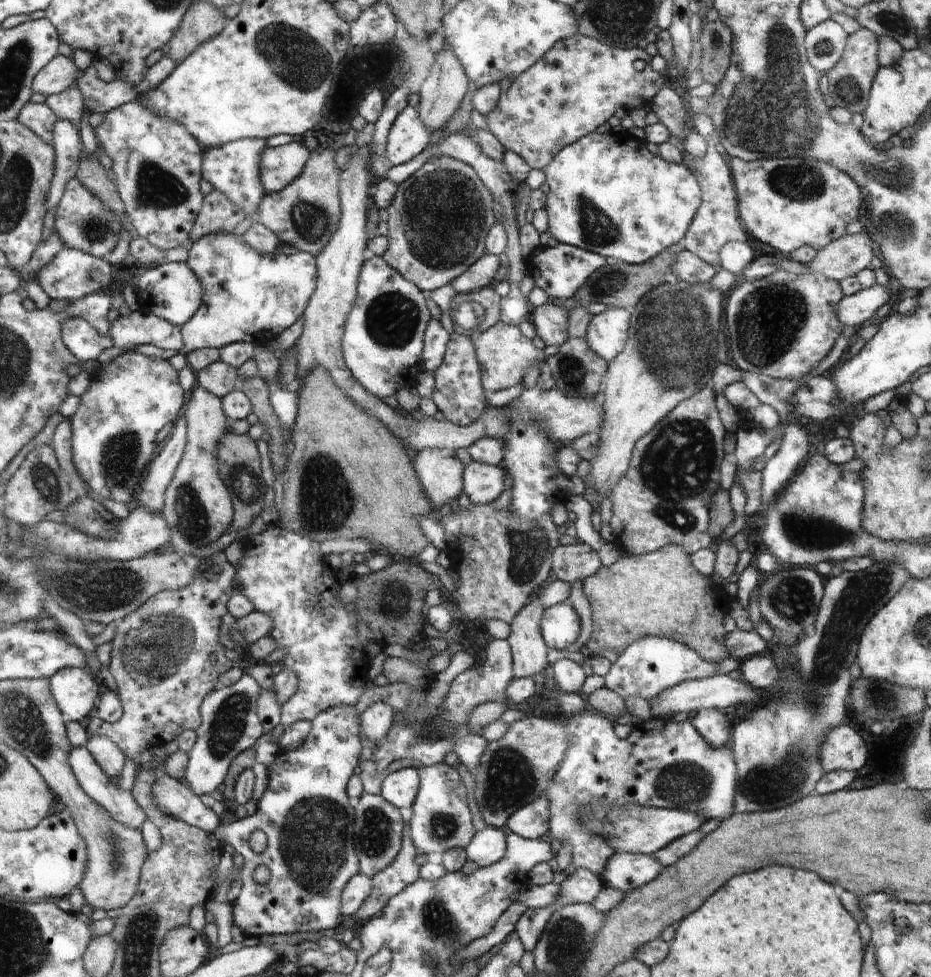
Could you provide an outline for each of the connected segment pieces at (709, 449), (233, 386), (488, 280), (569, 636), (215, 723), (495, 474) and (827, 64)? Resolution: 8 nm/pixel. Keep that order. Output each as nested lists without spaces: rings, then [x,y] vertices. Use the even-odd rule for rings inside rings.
[[[712,383],[702,386],[690,398],[683,400],[658,426],[638,439],[629,470],[608,496],[612,504],[610,526],[613,528],[614,543],[633,555],[645,555],[670,545],[680,546],[690,555],[702,548],[715,548],[720,539],[708,534],[708,510],[712,494],[722,488],[722,482],[726,482],[722,476],[722,464],[732,457],[730,448],[726,448],[726,440],[730,440],[730,432],[720,420]]]
[[[223,360],[215,362],[210,368],[196,374],[197,385],[220,398],[226,398],[239,387],[238,378],[240,378],[240,372],[237,368],[226,364]]]
[[[490,253],[481,256],[464,275],[460,275],[453,280],[454,290],[458,293],[467,293],[492,286],[494,276],[496,276],[498,268],[501,267],[500,259],[498,255]]]
[[[562,602],[546,607],[541,632],[552,654],[570,648],[580,634],[580,618],[574,606]]]
[[[246,671],[241,679],[229,687],[212,691],[202,705],[203,724],[197,730],[198,742],[190,752],[190,764],[186,770],[186,782],[200,796],[222,791],[232,770],[234,760],[244,750],[254,747],[258,738],[265,734],[257,714],[256,702],[262,689]]]
[[[471,461],[464,465],[463,491],[470,499],[471,504],[486,504],[494,502],[508,488],[507,470],[502,465],[487,465]]]
[[[828,19],[816,28],[810,28],[805,44],[809,48],[809,62],[818,70],[826,74],[832,67],[836,67],[848,47],[850,32],[838,24],[838,20]]]

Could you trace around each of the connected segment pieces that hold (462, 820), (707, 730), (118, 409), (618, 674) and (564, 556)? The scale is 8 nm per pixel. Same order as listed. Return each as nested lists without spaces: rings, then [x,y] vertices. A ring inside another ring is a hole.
[[[434,764],[420,768],[420,790],[416,802],[408,811],[410,838],[420,854],[428,854],[437,859],[444,851],[452,848],[468,847],[473,842],[474,826],[466,804],[466,787],[464,783],[454,782],[448,774],[454,772],[451,764]]]
[[[701,710],[692,714],[690,719],[701,736],[714,748],[725,746],[730,740],[732,729],[726,721],[726,716],[719,710]]]
[[[126,351],[110,364],[92,366],[90,373],[93,377],[91,386],[82,396],[81,404],[72,416],[74,462],[84,482],[90,486],[89,492],[133,508],[137,494],[147,478],[150,463],[162,447],[156,446],[158,434],[168,422],[178,420],[180,414],[184,414],[189,393],[180,386],[180,371],[174,368],[170,360],[146,356],[142,352]]]
[[[644,636],[644,638],[638,640],[637,643],[630,644],[630,646],[618,656],[616,662],[612,663],[610,670],[608,670],[608,673],[604,675],[603,678],[605,680],[605,687],[613,690],[622,700],[638,696],[638,698],[644,698],[649,701],[656,698],[661,692],[684,681],[705,679],[716,676],[716,674],[718,675],[720,663],[720,661],[710,662],[710,660],[706,660],[705,657],[694,652],[694,649],[688,648],[688,646],[678,641],[662,637]]]
[[[587,542],[558,546],[553,551],[552,568],[556,578],[571,585],[596,574],[600,567],[598,552]]]

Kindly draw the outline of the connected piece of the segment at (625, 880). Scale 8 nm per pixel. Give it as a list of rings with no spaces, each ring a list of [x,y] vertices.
[[[614,853],[606,863],[601,881],[604,887],[628,893],[654,880],[662,870],[660,862],[652,855]]]

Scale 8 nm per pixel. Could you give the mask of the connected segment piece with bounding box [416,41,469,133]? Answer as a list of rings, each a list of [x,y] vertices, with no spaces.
[[[446,41],[446,45],[436,54],[436,64],[428,71],[426,80],[416,89],[420,96],[418,108],[420,109],[422,124],[430,129],[430,132],[442,130],[446,127],[452,114],[458,110],[460,102],[468,92],[469,78],[464,65],[458,60],[457,53]]]

